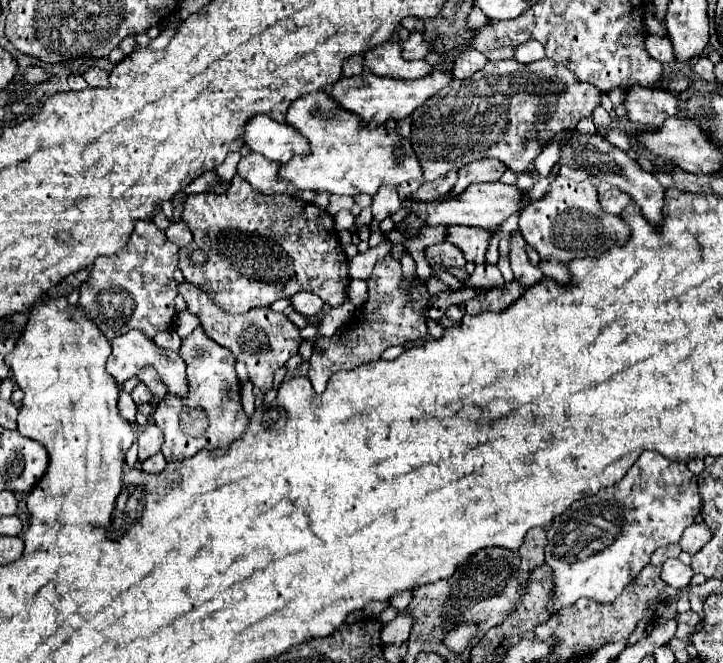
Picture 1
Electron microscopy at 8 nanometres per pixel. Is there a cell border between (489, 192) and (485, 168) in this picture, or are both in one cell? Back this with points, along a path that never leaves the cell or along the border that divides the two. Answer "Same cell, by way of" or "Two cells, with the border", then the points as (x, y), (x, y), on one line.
Two cells, with the border (445, 197), (446, 199), (451, 199), (452, 197), (459, 197), (470, 185), (476, 183), (496, 182), (500, 180)

